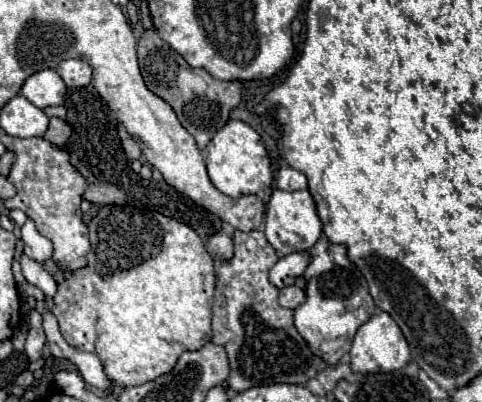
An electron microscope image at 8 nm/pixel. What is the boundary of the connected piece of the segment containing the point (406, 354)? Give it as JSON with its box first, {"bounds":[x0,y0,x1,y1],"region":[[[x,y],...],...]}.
{"bounds":[350,312,410,374],"region":[[[376,312],[366,324],[362,324],[356,332],[356,342],[352,342],[350,350],[350,368],[358,374],[376,374],[376,372],[394,372],[404,368],[410,362],[410,348],[406,338],[402,336],[398,324],[386,314]]]}

